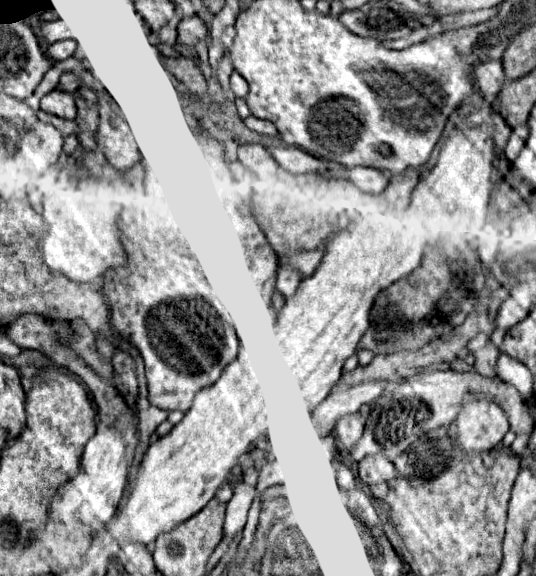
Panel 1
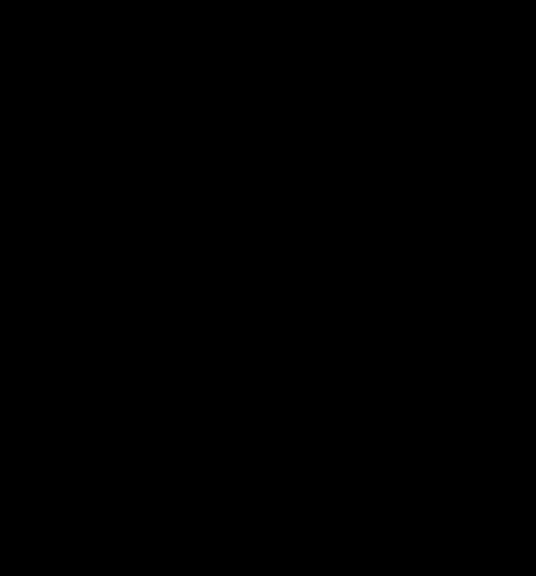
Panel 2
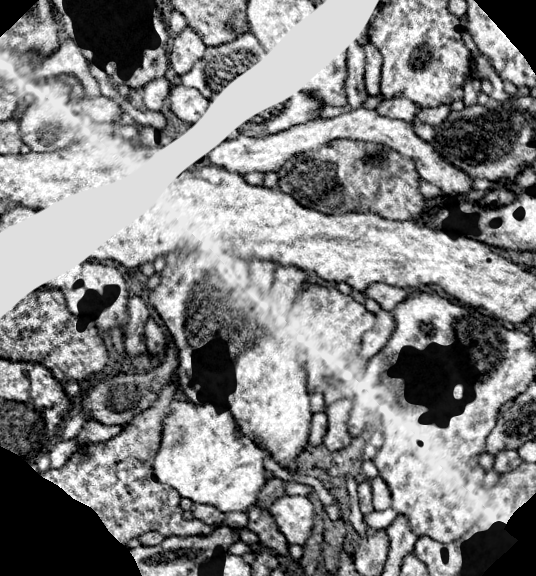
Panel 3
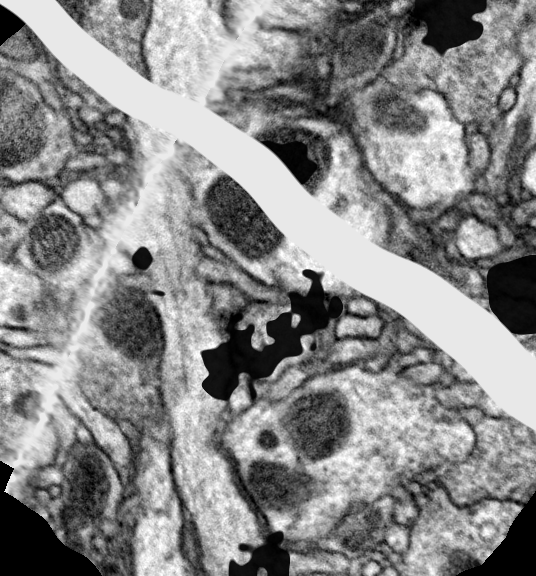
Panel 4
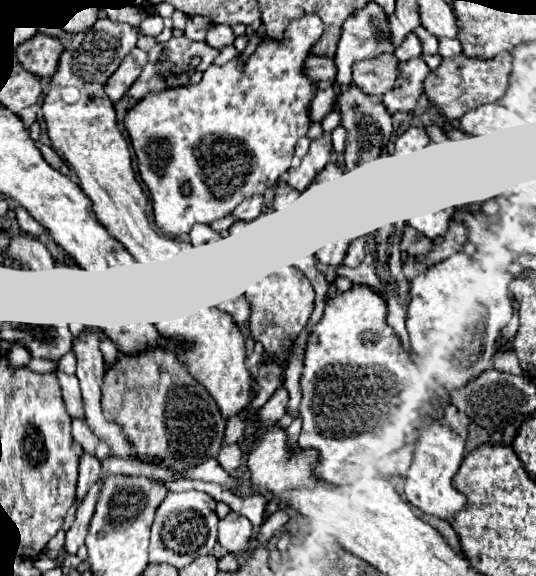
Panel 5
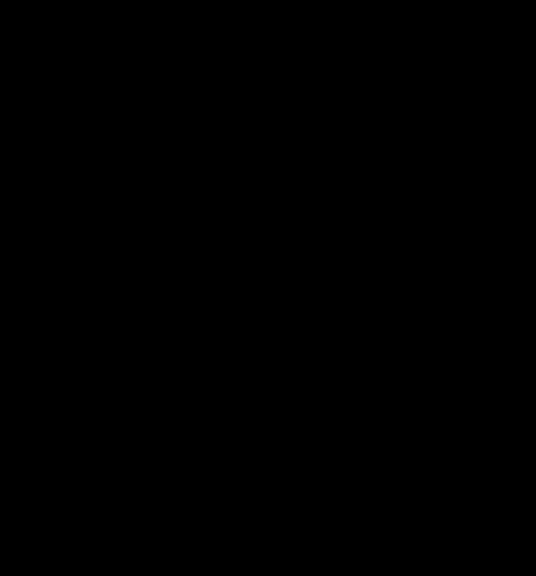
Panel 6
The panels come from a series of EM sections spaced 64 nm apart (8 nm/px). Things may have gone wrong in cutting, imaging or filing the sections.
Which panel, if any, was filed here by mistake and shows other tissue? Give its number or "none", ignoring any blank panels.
none

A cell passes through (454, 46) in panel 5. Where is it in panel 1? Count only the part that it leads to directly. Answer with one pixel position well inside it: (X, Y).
(60, 51)

